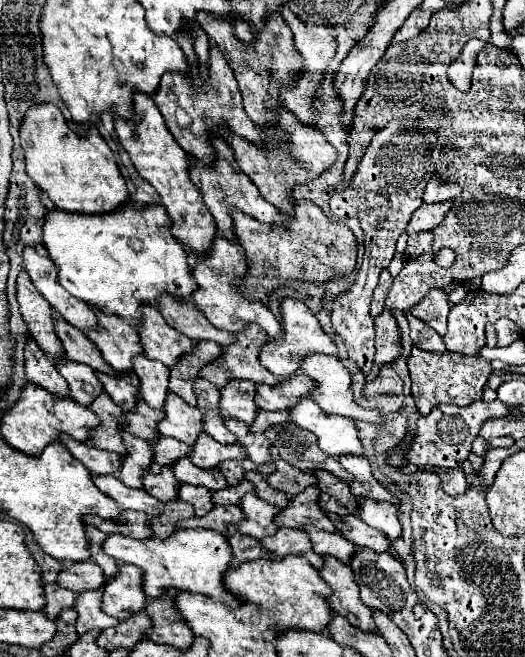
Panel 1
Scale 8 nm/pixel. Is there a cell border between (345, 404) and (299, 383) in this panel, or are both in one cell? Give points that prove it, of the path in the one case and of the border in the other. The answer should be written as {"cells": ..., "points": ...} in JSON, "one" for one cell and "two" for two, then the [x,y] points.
{"cells":"two","points":[[300,371],[317,382],[317,388],[311,393],[311,397]]}

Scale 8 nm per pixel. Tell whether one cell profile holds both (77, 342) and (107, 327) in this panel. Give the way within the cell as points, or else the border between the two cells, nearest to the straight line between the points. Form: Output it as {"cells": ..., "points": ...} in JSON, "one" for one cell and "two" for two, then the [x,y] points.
{"cells":"two","points":[[83,331],[98,347],[104,360],[119,373]]}

